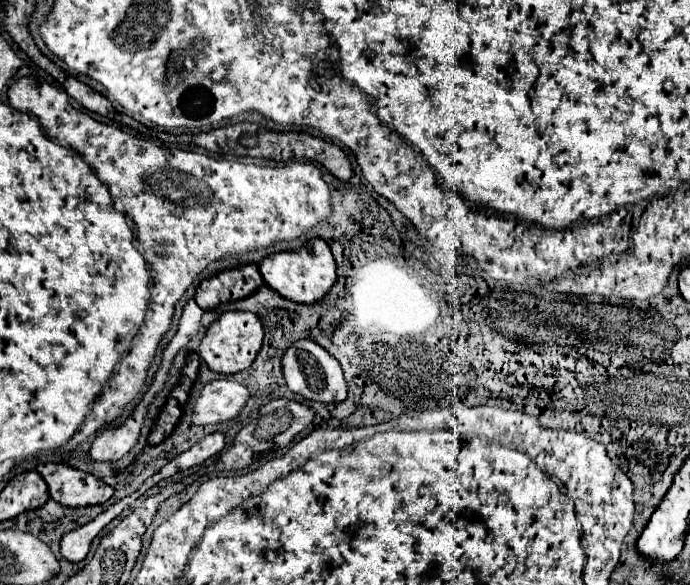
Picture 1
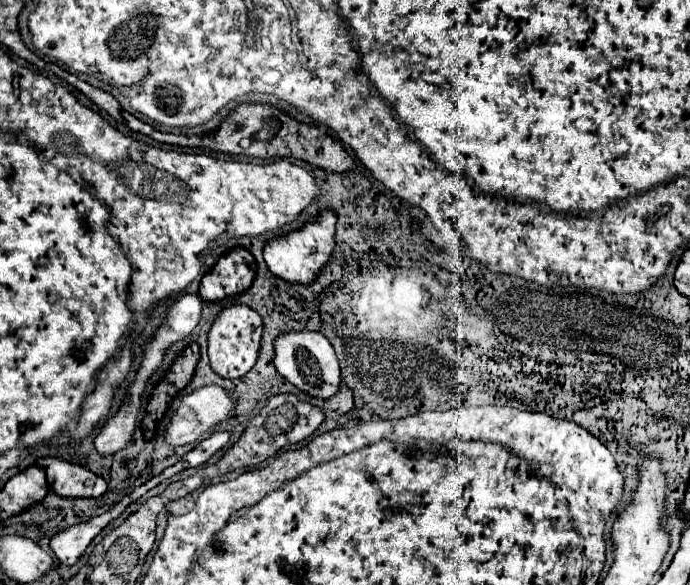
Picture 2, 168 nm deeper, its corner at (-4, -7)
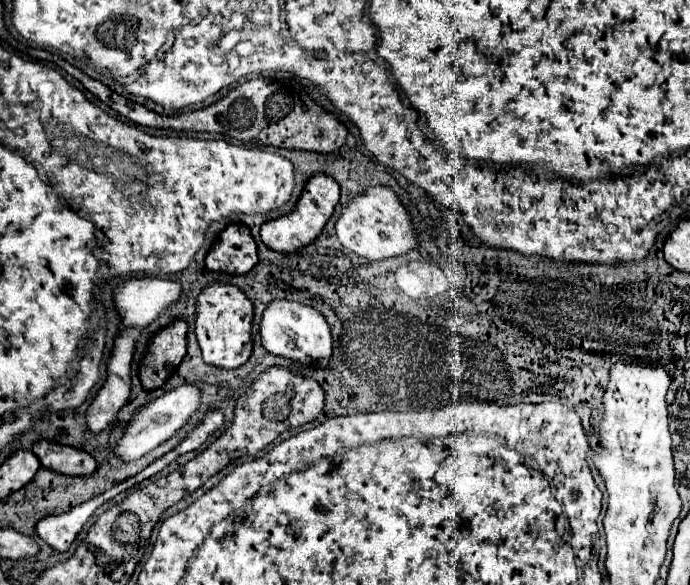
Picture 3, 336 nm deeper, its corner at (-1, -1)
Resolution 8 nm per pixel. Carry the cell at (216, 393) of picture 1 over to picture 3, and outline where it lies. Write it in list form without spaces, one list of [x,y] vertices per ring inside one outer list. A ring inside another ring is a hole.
[[[184,384],[184,386],[178,386],[174,390],[164,392],[162,396],[154,398],[146,406],[138,408],[134,412],[134,416],[130,418],[124,436],[116,444],[116,450],[114,450],[116,456],[122,462],[134,462],[134,460],[142,458],[144,454],[154,450],[158,444],[172,438],[174,432],[180,430],[186,424],[186,420],[198,410],[198,402],[200,402],[200,390],[196,386],[192,386],[192,384]]]

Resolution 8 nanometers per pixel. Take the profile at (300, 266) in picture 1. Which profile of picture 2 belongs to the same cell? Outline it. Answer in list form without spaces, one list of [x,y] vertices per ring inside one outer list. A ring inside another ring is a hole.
[[[323,212],[317,220],[305,224],[299,232],[291,232],[283,238],[275,238],[275,240],[269,240],[265,244],[265,250],[263,250],[263,256],[265,256],[265,264],[269,268],[269,272],[285,282],[291,282],[291,284],[313,284],[319,276],[319,272],[327,266],[329,258],[331,258],[331,252],[335,248],[335,220],[333,214],[329,212]]]

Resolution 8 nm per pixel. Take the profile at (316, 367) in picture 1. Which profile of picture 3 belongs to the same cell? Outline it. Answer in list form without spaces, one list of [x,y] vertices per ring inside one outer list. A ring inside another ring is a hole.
[[[272,300],[262,316],[260,322],[260,338],[262,346],[282,358],[290,358],[296,362],[320,362],[322,366],[328,364],[332,356],[332,336],[330,336],[330,326],[326,318],[314,310],[312,306],[292,302],[292,300]]]

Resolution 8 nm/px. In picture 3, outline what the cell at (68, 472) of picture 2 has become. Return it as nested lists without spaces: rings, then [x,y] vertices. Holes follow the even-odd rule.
[[[38,440],[32,446],[32,452],[38,456],[44,468],[50,468],[68,476],[84,476],[96,470],[96,460],[82,448],[64,446],[52,440]]]

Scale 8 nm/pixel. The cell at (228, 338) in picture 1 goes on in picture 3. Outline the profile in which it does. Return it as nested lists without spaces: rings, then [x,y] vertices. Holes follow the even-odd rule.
[[[208,284],[196,296],[196,340],[204,362],[218,368],[238,368],[252,354],[250,322],[254,308],[246,294],[234,284]]]

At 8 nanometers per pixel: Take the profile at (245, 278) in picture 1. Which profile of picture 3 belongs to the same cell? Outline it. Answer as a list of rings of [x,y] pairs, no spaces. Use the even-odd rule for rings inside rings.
[[[232,222],[218,234],[206,256],[206,268],[212,272],[246,274],[258,262],[256,252],[250,228],[242,222]]]

